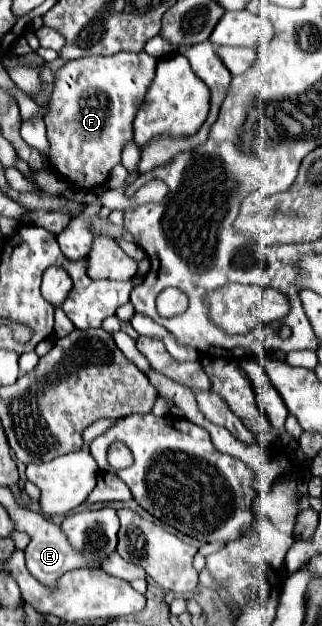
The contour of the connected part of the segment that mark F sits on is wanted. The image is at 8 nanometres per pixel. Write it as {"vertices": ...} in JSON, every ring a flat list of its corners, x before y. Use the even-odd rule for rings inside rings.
{"vertices":[[118,52,116,56,90,56,70,60,64,68,56,72,50,112,46,114,46,118,60,120,58,128,48,136,52,148,52,164,60,176,68,180,84,180,88,186,78,186,82,190,96,188,108,180,110,170,120,162,120,152,124,144,132,140,132,122,154,80,156,64,158,60,146,52]]}

